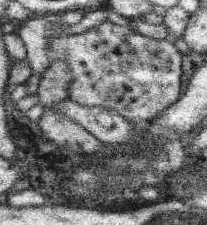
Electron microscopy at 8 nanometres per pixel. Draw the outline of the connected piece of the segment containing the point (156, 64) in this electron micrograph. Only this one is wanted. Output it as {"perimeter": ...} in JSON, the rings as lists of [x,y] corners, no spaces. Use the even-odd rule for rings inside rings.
{"perimeter":[[[109,20],[83,34],[48,38],[50,62],[65,59],[72,76],[67,94],[79,106],[101,106],[140,128],[179,100],[183,55],[172,40],[139,34],[127,25]]]}

